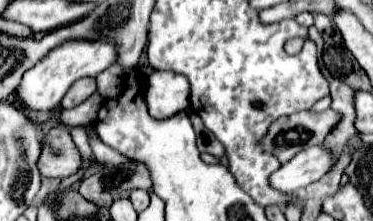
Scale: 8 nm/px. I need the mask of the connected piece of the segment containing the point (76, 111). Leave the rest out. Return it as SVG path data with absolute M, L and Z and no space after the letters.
M89 96L83 104L71 108L71 110L61 110L57 116L57 122L69 124L69 126L85 126L85 124L93 124L95 122L95 110L101 106L101 98L99 96Z

